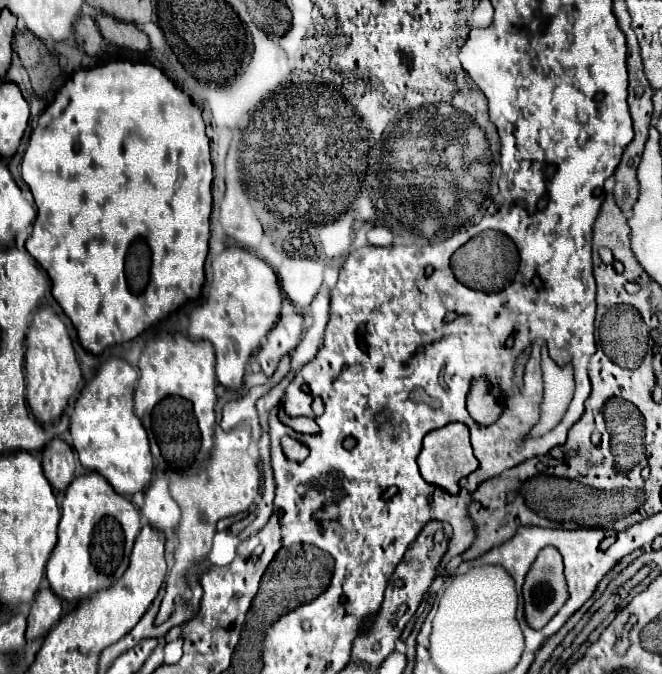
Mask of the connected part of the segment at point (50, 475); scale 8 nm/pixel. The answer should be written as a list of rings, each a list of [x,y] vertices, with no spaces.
[[[54,439],[42,453],[42,467],[52,489],[64,491],[74,481],[74,451],[62,439]]]

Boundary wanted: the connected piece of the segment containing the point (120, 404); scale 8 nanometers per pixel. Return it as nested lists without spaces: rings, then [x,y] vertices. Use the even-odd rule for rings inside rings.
[[[110,357],[82,389],[74,407],[70,435],[82,467],[100,473],[118,495],[132,497],[152,479],[152,455],[148,437],[134,413],[134,387],[138,371],[120,357]]]

